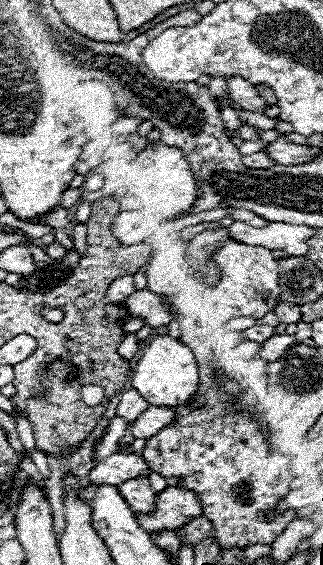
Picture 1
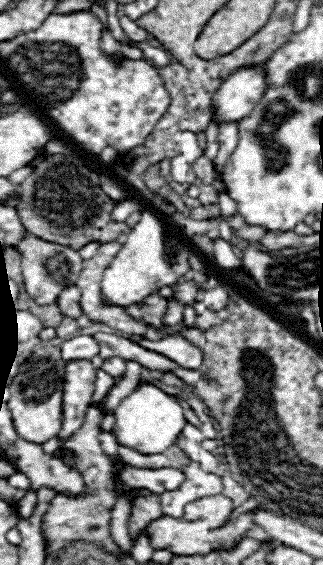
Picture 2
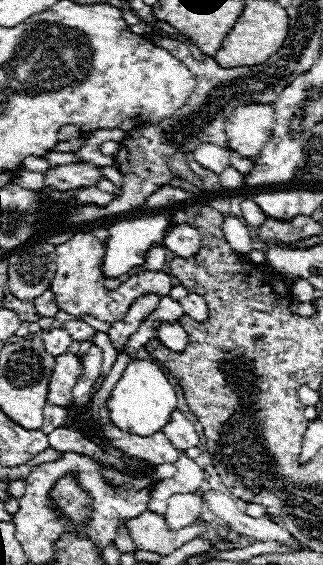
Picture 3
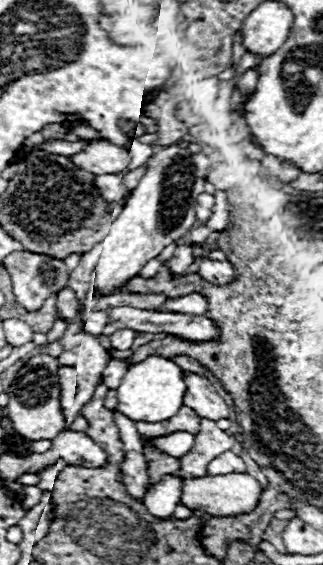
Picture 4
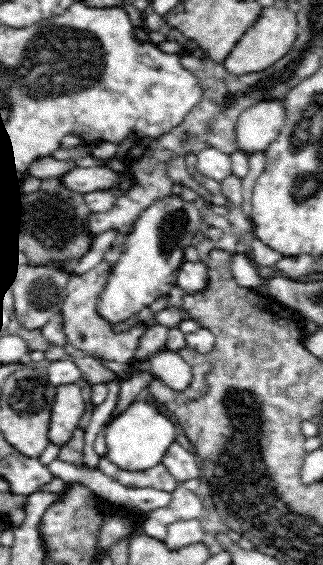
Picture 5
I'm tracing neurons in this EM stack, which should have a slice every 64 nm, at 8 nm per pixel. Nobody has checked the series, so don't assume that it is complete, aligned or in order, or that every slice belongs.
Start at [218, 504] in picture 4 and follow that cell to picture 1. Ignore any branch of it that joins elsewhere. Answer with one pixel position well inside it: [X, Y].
[175, 508]

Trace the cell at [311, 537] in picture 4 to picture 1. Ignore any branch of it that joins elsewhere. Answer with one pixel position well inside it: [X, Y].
[11, 557]

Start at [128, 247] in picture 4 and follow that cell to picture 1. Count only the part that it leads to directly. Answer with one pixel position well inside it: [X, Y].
[170, 188]

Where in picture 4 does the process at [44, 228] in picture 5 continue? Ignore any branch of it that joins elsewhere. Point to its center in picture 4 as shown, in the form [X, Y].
[53, 208]

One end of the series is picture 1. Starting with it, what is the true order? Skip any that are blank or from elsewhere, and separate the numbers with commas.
1, 3, 5, 2, 4

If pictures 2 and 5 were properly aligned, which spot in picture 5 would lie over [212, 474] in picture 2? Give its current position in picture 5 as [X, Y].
[197, 516]

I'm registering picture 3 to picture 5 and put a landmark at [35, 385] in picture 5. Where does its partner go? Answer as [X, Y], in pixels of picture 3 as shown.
[32, 355]

